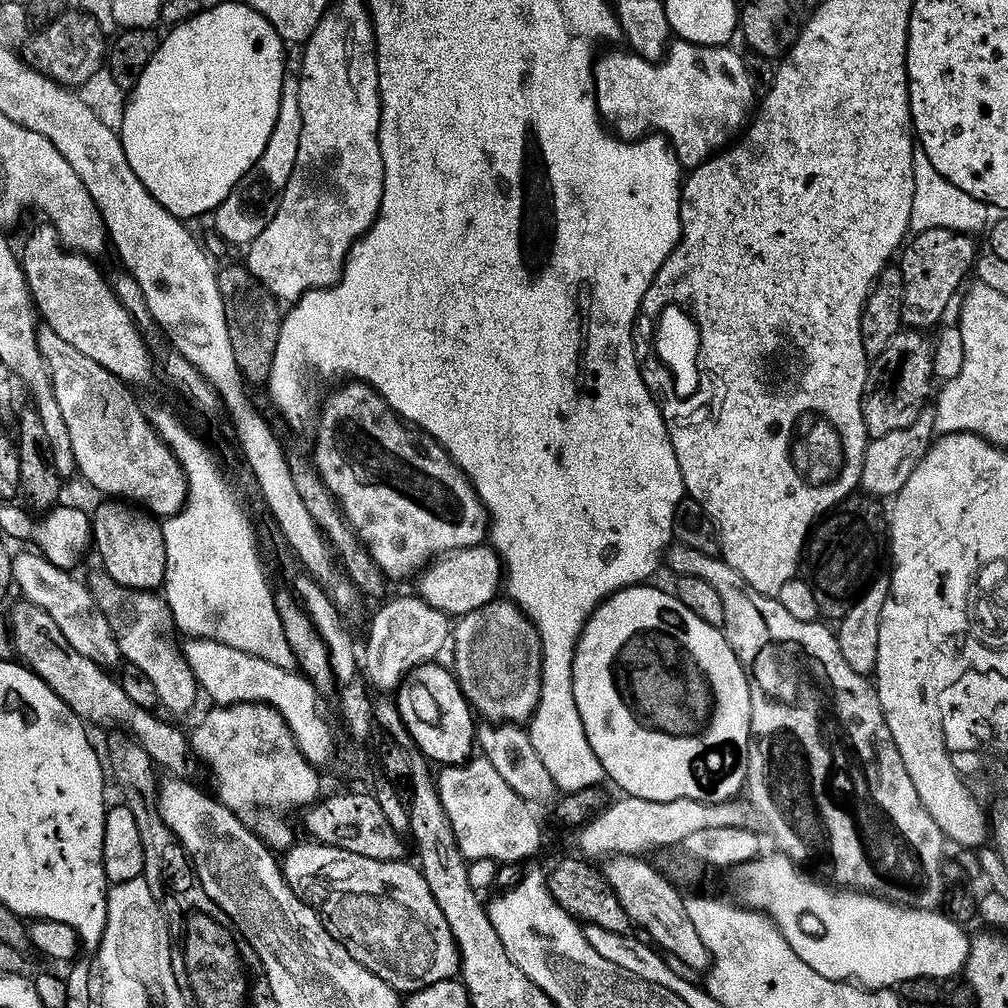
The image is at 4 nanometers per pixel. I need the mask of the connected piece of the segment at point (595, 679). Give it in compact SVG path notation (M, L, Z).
M651 583L632 584L607 596L590 614L584 623L582 634L576 643L576 653L572 663L572 689L590 750L598 758L603 775L608 775L619 790L626 796L637 796L654 802L670 802L678 798L701 800L707 804L735 800L745 791L748 782L748 742L750 739L750 686L748 674L741 666L740 660L728 644L721 629L702 622L698 614L686 610L682 602L671 591L663 592L660 588L651 588Z

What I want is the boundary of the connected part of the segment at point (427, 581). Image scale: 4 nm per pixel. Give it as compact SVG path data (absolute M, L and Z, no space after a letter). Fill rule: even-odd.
M483 542L469 548L454 549L452 552L445 552L437 556L419 573L419 578L418 595L430 606L448 613L449 617L459 618L470 610L478 610L478 606L497 599L496 587L499 589L502 584L502 561L497 556L495 548Z

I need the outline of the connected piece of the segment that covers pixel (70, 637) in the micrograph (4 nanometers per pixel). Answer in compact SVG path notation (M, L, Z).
M39 550L31 551L12 556L12 579L15 587L20 587L19 595L46 610L46 614L54 618L58 630L62 630L66 642L70 642L78 654L86 654L86 658L90 658L90 662L98 667L112 670L116 663L121 663L120 647L106 614L102 614L94 602L87 583L83 579L75 580L72 577L75 575L69 569L54 566L54 562L50 562Z

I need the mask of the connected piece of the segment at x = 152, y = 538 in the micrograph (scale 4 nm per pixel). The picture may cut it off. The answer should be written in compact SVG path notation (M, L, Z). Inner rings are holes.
M120 500L103 502L94 514L92 532L104 571L127 588L159 589L165 576L165 540L161 523L135 505Z

